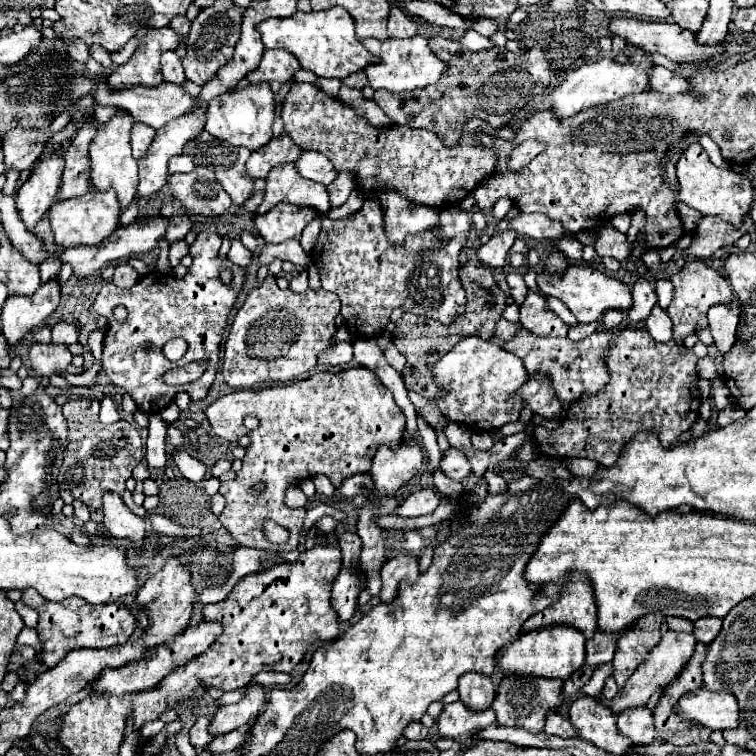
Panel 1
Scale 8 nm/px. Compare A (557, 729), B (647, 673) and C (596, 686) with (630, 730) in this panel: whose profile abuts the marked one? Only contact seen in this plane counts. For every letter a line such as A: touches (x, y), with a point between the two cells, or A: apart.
A: apart
B: touches (631, 708)
C: apart

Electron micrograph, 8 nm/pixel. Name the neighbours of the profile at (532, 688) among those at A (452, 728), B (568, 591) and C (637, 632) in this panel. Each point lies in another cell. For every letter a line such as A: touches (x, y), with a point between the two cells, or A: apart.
A: touches (494, 713)
B: apart
C: apart

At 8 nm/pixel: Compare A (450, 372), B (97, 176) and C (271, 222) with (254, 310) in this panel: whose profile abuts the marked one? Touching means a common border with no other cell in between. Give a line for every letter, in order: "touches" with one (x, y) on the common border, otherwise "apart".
A: apart
B: apart
C: apart

